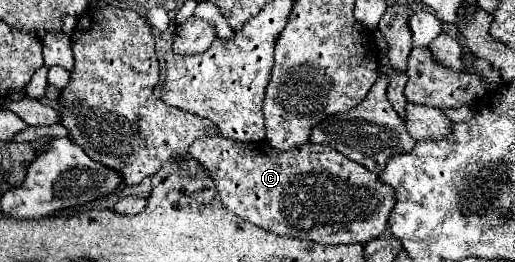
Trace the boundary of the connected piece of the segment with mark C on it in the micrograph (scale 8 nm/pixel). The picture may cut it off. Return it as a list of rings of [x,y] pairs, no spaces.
[[[218,135],[200,137],[194,141],[190,155],[202,161],[202,165],[210,171],[224,209],[234,211],[238,217],[270,233],[290,235],[324,245],[338,245],[352,241],[368,243],[388,229],[386,221],[390,217],[390,209],[394,207],[394,189],[390,189],[390,185],[382,185],[376,173],[370,173],[366,167],[350,161],[348,157],[342,157],[342,153],[330,149],[330,145],[304,143],[292,151],[276,151],[274,147],[266,145],[266,141],[238,143]]]

